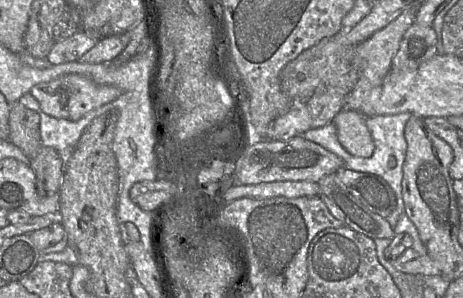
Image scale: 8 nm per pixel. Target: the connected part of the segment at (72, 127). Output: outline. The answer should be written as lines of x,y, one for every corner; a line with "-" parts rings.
30,92
21,96
18,101
39,114
42,145
54,148
65,158
77,145
82,133
94,118
110,110
116,110
110,102
89,111
77,121
71,121
55,118
43,112
39,102

